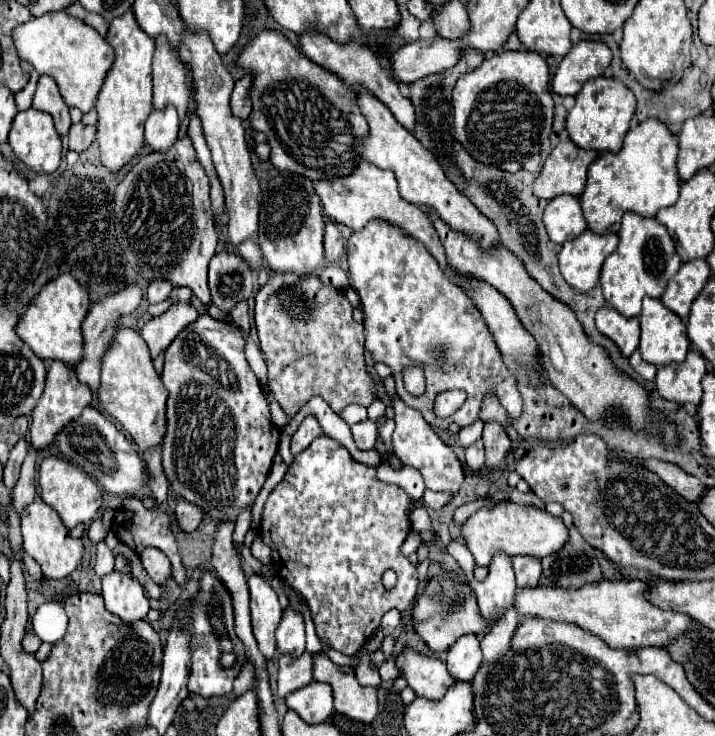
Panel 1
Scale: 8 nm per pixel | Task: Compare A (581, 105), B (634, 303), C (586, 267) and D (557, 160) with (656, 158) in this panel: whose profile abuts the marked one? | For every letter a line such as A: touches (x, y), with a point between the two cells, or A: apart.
A: touches (621, 146)
B: touches (634, 214)
C: touches (600, 233)
D: touches (587, 172)

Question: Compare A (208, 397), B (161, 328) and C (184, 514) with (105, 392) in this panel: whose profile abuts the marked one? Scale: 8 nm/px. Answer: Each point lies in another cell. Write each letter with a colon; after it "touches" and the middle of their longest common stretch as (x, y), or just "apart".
A: touches (166, 407)
B: touches (146, 344)
C: apart

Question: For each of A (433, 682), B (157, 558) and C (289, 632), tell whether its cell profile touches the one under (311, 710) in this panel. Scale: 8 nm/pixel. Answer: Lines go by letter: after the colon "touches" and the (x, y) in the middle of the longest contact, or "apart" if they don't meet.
A: apart
B: apart
C: apart

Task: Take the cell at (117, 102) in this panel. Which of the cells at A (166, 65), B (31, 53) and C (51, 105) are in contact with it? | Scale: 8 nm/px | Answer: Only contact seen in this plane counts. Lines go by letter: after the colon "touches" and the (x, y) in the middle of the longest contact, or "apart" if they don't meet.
A: touches (151, 74)
B: touches (109, 69)
C: apart

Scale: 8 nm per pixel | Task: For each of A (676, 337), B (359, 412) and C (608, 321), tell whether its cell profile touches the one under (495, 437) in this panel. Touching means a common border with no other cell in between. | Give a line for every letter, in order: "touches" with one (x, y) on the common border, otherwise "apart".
A: apart
B: apart
C: apart

